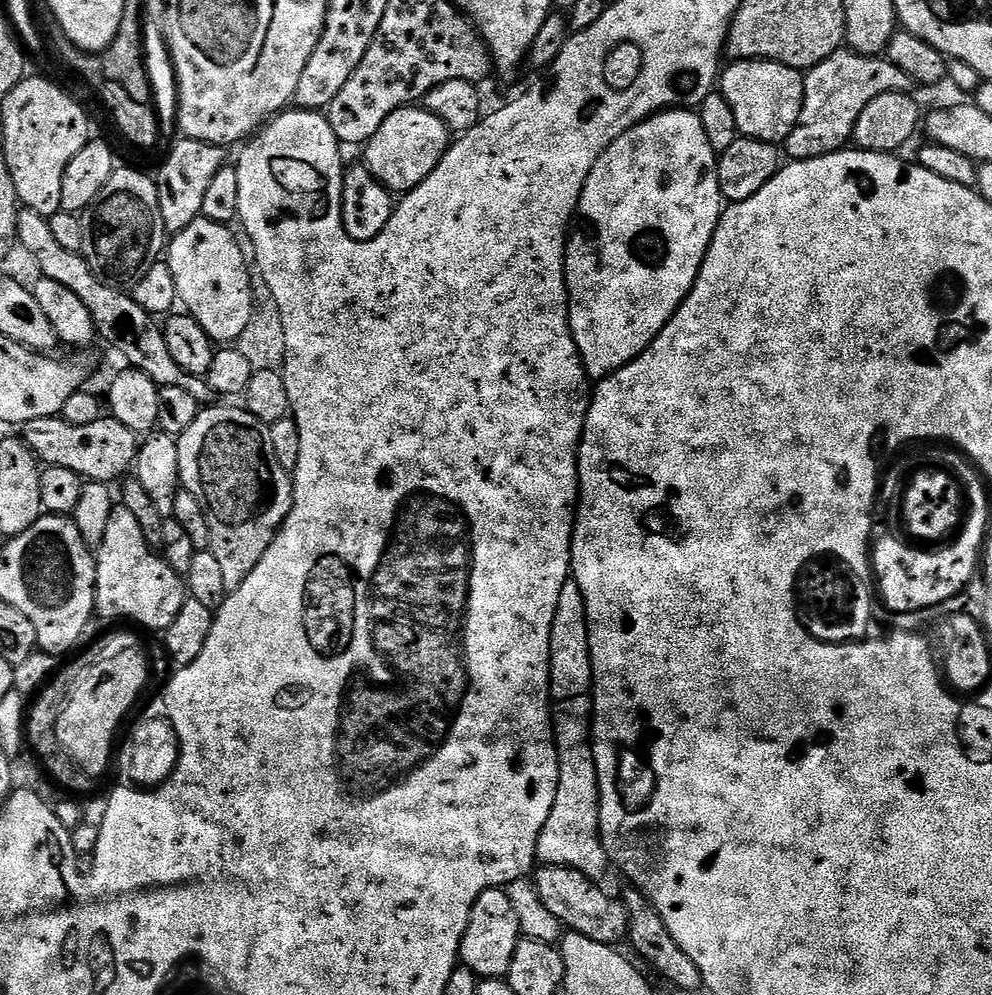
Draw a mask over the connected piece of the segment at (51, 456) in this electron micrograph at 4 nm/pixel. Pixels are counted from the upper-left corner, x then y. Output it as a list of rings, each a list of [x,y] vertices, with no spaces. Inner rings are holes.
[[[60,416],[38,418],[23,425],[22,432],[24,443],[31,448],[41,465],[66,466],[66,470],[74,470],[74,474],[88,482],[108,484],[112,480],[119,481],[125,475],[123,472],[127,468],[129,471],[136,463],[137,433],[132,432],[130,426],[122,426],[122,422],[111,418],[102,418],[87,426],[74,426]]]

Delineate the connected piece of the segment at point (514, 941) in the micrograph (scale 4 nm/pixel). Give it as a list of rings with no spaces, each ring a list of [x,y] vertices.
[[[488,888],[474,902],[466,934],[460,940],[459,959],[477,978],[504,978],[510,970],[514,950],[522,939],[518,926],[518,914],[510,906],[510,898],[504,888]]]

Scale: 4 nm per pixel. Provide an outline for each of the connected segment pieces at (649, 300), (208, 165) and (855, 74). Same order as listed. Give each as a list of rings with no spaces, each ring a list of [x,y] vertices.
[[[674,108],[658,112],[649,120],[644,120],[641,124],[626,130],[626,134],[614,138],[614,142],[602,153],[598,162],[594,162],[580,195],[578,216],[584,221],[580,225],[577,223],[571,229],[564,250],[564,281],[568,283],[568,321],[574,342],[578,346],[578,354],[593,381],[603,380],[605,376],[614,374],[622,366],[641,356],[652,345],[656,335],[668,325],[672,315],[679,310],[684,299],[690,294],[720,221],[722,197],[716,173],[717,159],[718,154],[710,146],[710,138],[706,138],[706,130],[702,130],[699,115],[692,110]]]
[[[180,138],[173,146],[172,153],[165,158],[164,165],[160,168],[160,176],[155,177],[165,233],[175,234],[186,230],[186,226],[190,226],[190,222],[201,215],[207,187],[226,166],[224,152],[225,149],[219,144],[207,144],[187,138]]]
[[[841,50],[830,54],[822,62],[804,72],[804,101],[802,114],[786,141],[786,156],[789,161],[813,160],[822,158],[831,152],[841,151],[844,143],[852,140],[852,131],[858,122],[858,114],[878,98],[878,94],[887,92],[917,91],[918,85],[910,74],[898,70],[883,55],[867,56],[861,52]]]

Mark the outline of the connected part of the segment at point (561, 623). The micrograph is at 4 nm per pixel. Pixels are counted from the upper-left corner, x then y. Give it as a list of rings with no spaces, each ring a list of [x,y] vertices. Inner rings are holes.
[[[569,578],[562,586],[562,594],[558,594],[558,610],[554,610],[554,626],[550,630],[550,682],[548,683],[548,691],[551,699],[559,702],[579,696],[588,696],[591,690],[592,659],[590,658],[586,606],[578,582]]]

